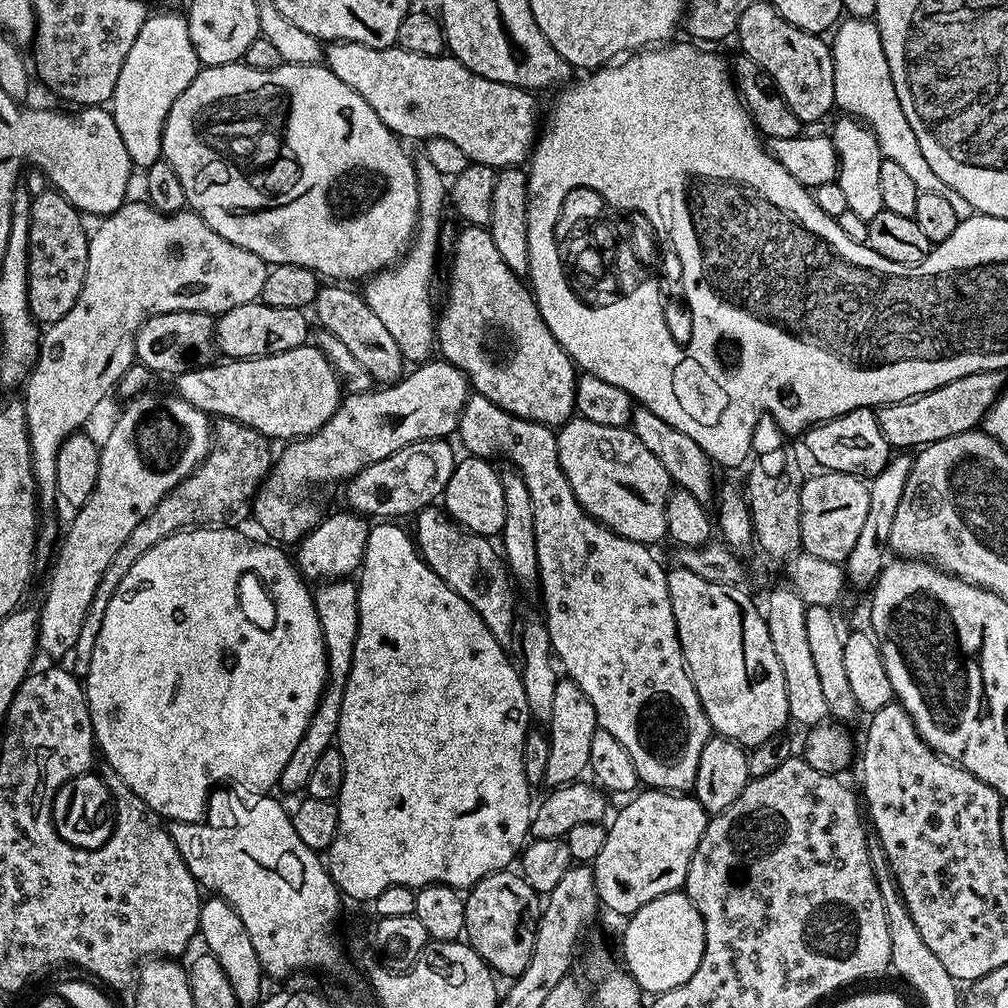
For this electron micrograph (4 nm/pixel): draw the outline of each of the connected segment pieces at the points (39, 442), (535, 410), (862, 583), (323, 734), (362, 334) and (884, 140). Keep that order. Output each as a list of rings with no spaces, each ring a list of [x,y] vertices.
[[[125,202],[115,213],[103,217],[97,224],[100,225],[97,226],[96,233],[93,231],[88,237],[88,261],[86,262],[86,278],[82,282],[82,294],[78,294],[78,302],[74,302],[74,306],[70,310],[70,314],[66,314],[66,318],[58,318],[58,322],[49,324],[43,329],[40,337],[40,352],[36,356],[36,363],[31,365],[26,377],[26,383],[23,385],[23,388],[25,388],[24,396],[22,395],[22,403],[24,405],[26,426],[28,427],[28,441],[30,442],[30,454],[32,455],[32,473],[36,479],[36,498],[41,513],[52,512],[55,510],[56,504],[58,505],[56,471],[58,470],[58,450],[62,450],[62,442],[72,436],[73,433],[81,431],[85,427],[84,423],[95,414],[96,407],[107,398],[108,391],[111,388],[113,391],[119,385],[122,374],[126,374],[126,370],[134,362],[136,335],[141,326],[151,316],[157,316],[158,314],[170,314],[171,312],[219,314],[230,310],[234,306],[257,303],[257,300],[252,297],[252,292],[261,295],[262,286],[266,286],[266,278],[268,277],[269,265],[265,264],[262,258],[258,258],[258,254],[250,254],[250,250],[242,250],[242,246],[234,246],[230,242],[226,242],[226,238],[222,238],[214,230],[210,230],[210,226],[206,226],[203,218],[191,210],[175,212],[168,216],[164,212],[149,208],[147,203],[144,202],[140,202],[140,204]]]
[[[464,226],[461,232],[456,236],[456,245],[453,246],[452,252],[452,269],[448,272],[448,297],[444,300],[444,309],[439,309],[436,325],[435,343],[438,345],[438,352],[443,359],[450,361],[454,366],[458,366],[458,370],[462,370],[468,378],[468,383],[479,395],[490,398],[502,410],[506,410],[515,416],[521,416],[523,420],[536,420],[539,424],[547,424],[549,426],[560,426],[565,423],[573,415],[576,407],[575,392],[576,382],[578,379],[578,369],[573,364],[572,359],[564,352],[561,346],[554,338],[554,334],[550,334],[550,330],[546,326],[546,322],[542,318],[542,314],[536,305],[536,298],[532,295],[532,289],[514,270],[510,268],[502,260],[502,256],[498,254],[498,249],[494,246],[494,241],[487,227],[484,226]]]
[[[896,454],[889,459],[885,468],[877,476],[871,477],[868,484],[870,494],[870,510],[866,510],[866,522],[858,534],[858,542],[854,550],[850,550],[846,561],[846,580],[849,585],[868,590],[875,585],[880,571],[884,569],[886,557],[890,549],[888,539],[894,526],[894,514],[898,514],[898,506],[902,503],[902,490],[906,490],[906,480],[910,478],[913,457],[908,454]]]
[[[329,578],[315,589],[312,601],[318,614],[318,626],[322,630],[322,642],[326,656],[328,680],[324,684],[324,693],[320,696],[318,706],[306,726],[306,734],[302,734],[302,742],[298,742],[294,754],[290,754],[290,762],[286,762],[280,775],[279,791],[303,793],[310,782],[310,774],[314,766],[326,750],[333,747],[340,707],[346,690],[346,682],[350,678],[350,666],[354,666],[354,642],[358,638],[358,584],[352,578]]]
[[[324,284],[318,290],[314,311],[320,319],[319,327],[334,334],[358,358],[358,363],[370,373],[370,378],[377,385],[387,386],[396,383],[406,372],[406,361],[398,342],[386,330],[384,323],[374,315],[374,310],[364,301],[359,291],[351,292],[351,287],[340,284]]]
[[[844,18],[835,25],[835,32],[836,37],[831,37],[830,40],[832,61],[834,62],[835,107],[841,108],[839,110],[841,113],[867,124],[878,138],[880,153],[886,160],[893,160],[898,162],[898,166],[903,166],[904,172],[907,172],[908,177],[920,187],[921,192],[942,194],[942,198],[947,198],[950,201],[954,214],[958,214],[961,221],[970,218],[974,214],[970,202],[966,202],[966,198],[962,198],[962,194],[958,194],[958,190],[950,190],[950,186],[946,186],[946,182],[942,182],[942,178],[938,178],[938,174],[934,174],[934,170],[930,170],[926,158],[922,158],[922,150],[916,141],[914,130],[910,130],[910,122],[906,122],[906,114],[902,114],[902,102],[898,102],[898,94],[894,90],[894,82],[890,78],[890,66],[886,62],[886,50],[882,50],[882,38],[875,19]]]

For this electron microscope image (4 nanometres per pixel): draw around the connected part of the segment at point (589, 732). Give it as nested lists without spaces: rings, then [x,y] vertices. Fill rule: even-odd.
[[[567,678],[557,679],[554,686],[554,710],[548,745],[550,746],[550,762],[546,762],[546,774],[544,784],[549,789],[560,788],[564,784],[579,781],[580,776],[589,771],[590,742],[594,738],[598,725],[594,706],[586,694],[582,694],[582,686],[578,686],[573,680]]]

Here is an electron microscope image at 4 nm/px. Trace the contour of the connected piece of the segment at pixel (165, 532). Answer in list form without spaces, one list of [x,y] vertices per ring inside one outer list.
[[[217,419],[212,433],[212,449],[208,457],[190,473],[185,480],[178,482],[138,526],[130,533],[130,538],[122,542],[118,554],[110,558],[110,566],[106,566],[106,574],[102,574],[102,582],[98,582],[98,590],[94,590],[94,602],[90,602],[90,610],[86,610],[86,622],[82,622],[82,630],[78,634],[78,642],[74,649],[77,676],[88,675],[90,658],[94,650],[94,642],[98,642],[98,630],[102,630],[102,618],[106,614],[106,606],[110,606],[110,598],[114,598],[114,590],[118,590],[118,582],[126,578],[130,566],[150,550],[162,538],[173,536],[175,532],[187,530],[193,526],[240,526],[250,516],[250,505],[256,495],[252,484],[252,428],[240,424],[236,420]]]

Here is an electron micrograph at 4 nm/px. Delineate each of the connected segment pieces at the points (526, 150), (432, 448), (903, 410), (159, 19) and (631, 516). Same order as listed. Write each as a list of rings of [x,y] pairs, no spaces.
[[[338,40],[327,45],[322,60],[332,73],[350,86],[350,90],[366,101],[370,110],[382,118],[384,125],[405,141],[447,138],[449,142],[454,142],[454,146],[458,146],[458,150],[462,150],[462,154],[468,156],[471,163],[485,164],[497,170],[523,165],[529,159],[538,135],[536,100],[529,89],[490,82],[490,78],[482,78],[462,66],[462,62],[458,62],[451,54],[423,56],[395,46],[371,48],[358,42]]]
[[[445,439],[412,443],[381,462],[364,467],[345,483],[342,490],[347,502],[345,505],[357,515],[382,520],[410,516],[433,505],[443,495],[458,463],[448,443]]]
[[[1003,371],[966,374],[966,378],[946,382],[946,386],[938,386],[938,390],[913,396],[910,400],[879,405],[875,409],[878,426],[888,445],[896,450],[912,450],[917,446],[933,444],[942,438],[950,438],[954,434],[973,431],[994,406],[1000,393],[1005,391],[1004,376]]]
[[[176,12],[149,15],[142,30],[138,30],[138,38],[134,38],[134,46],[130,46],[130,54],[126,54],[126,62],[122,62],[122,74],[118,74],[118,82],[110,101],[114,126],[118,126],[118,134],[122,134],[122,143],[126,145],[126,154],[130,154],[137,169],[146,170],[162,159],[162,134],[170,106],[174,106],[174,102],[178,102],[178,94],[182,94],[182,90],[194,82],[201,67],[198,54],[194,54],[194,42],[190,42],[187,15],[180,13],[179,16]]]
[[[572,418],[556,432],[558,462],[574,490],[576,500],[583,506],[588,515],[599,520],[612,532],[622,538],[630,538],[639,544],[656,546],[660,539],[668,536],[666,514],[668,513],[668,495],[673,490],[673,482],[666,466],[638,442],[631,427],[615,428],[599,425],[583,418]]]

